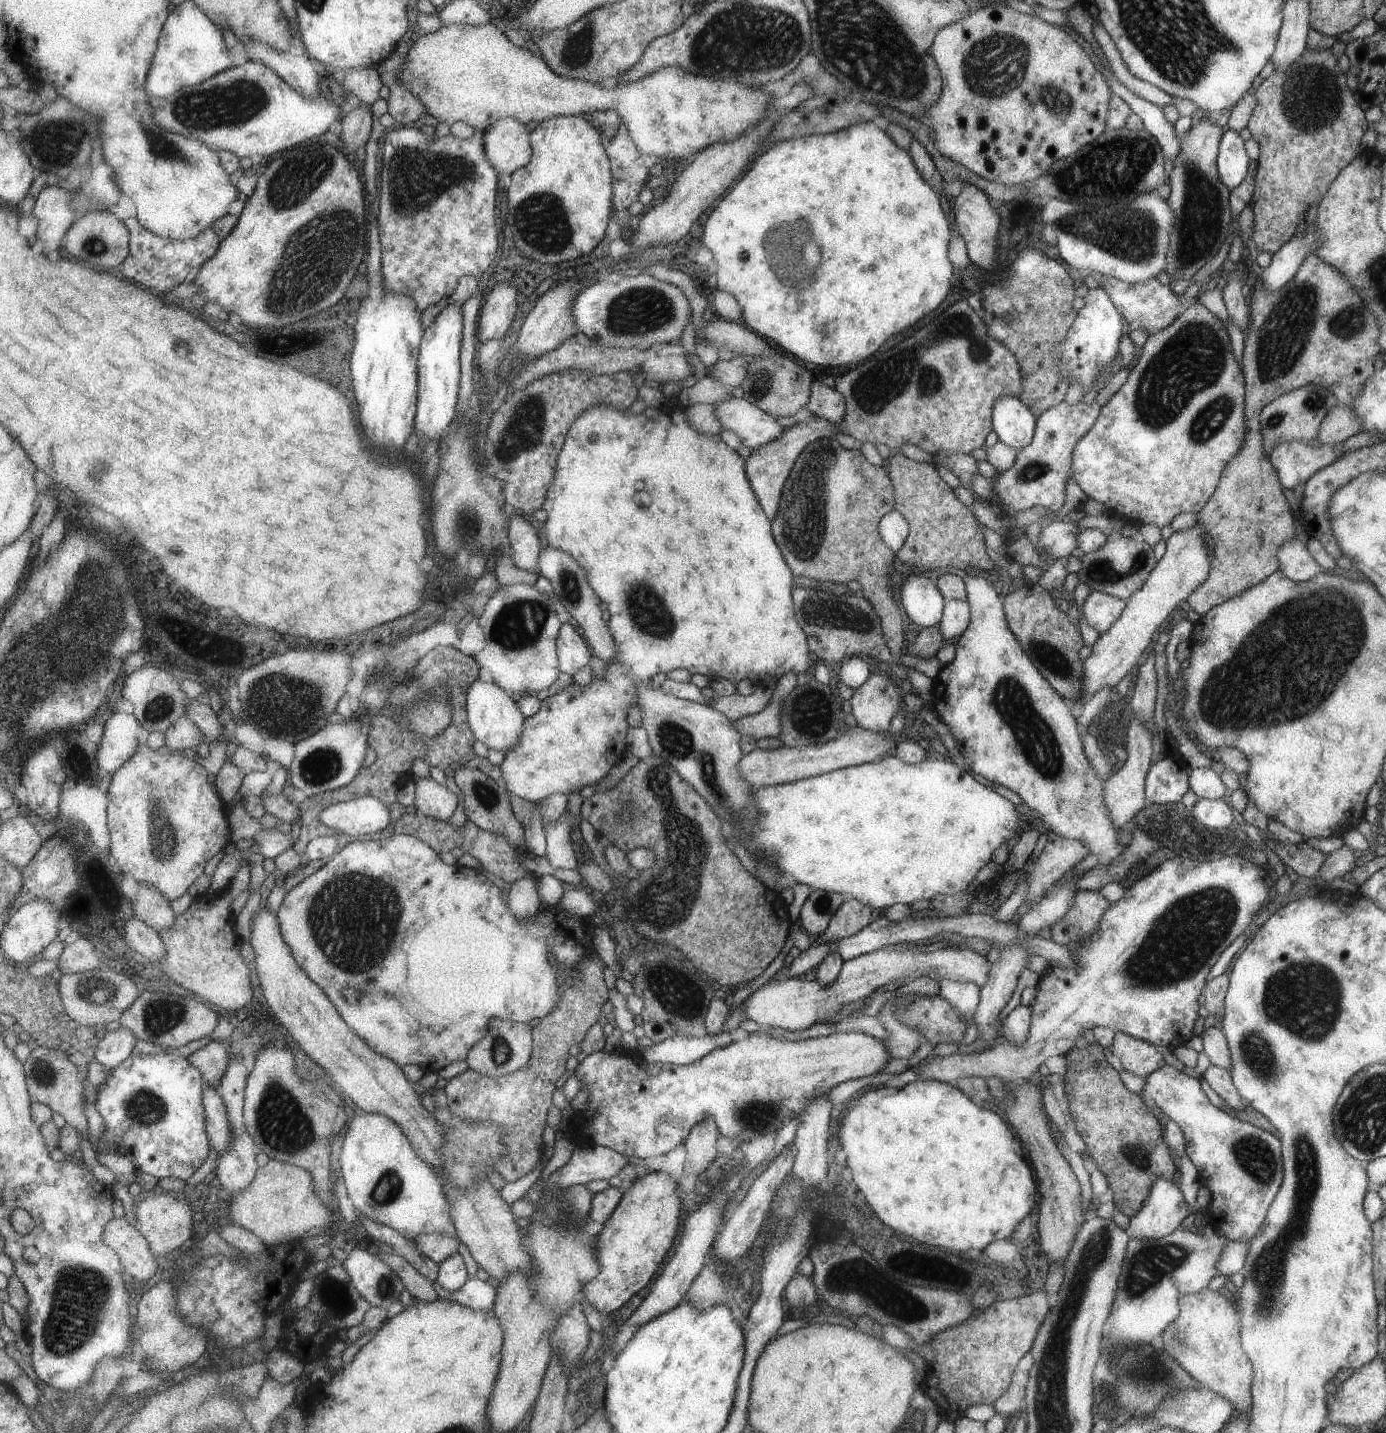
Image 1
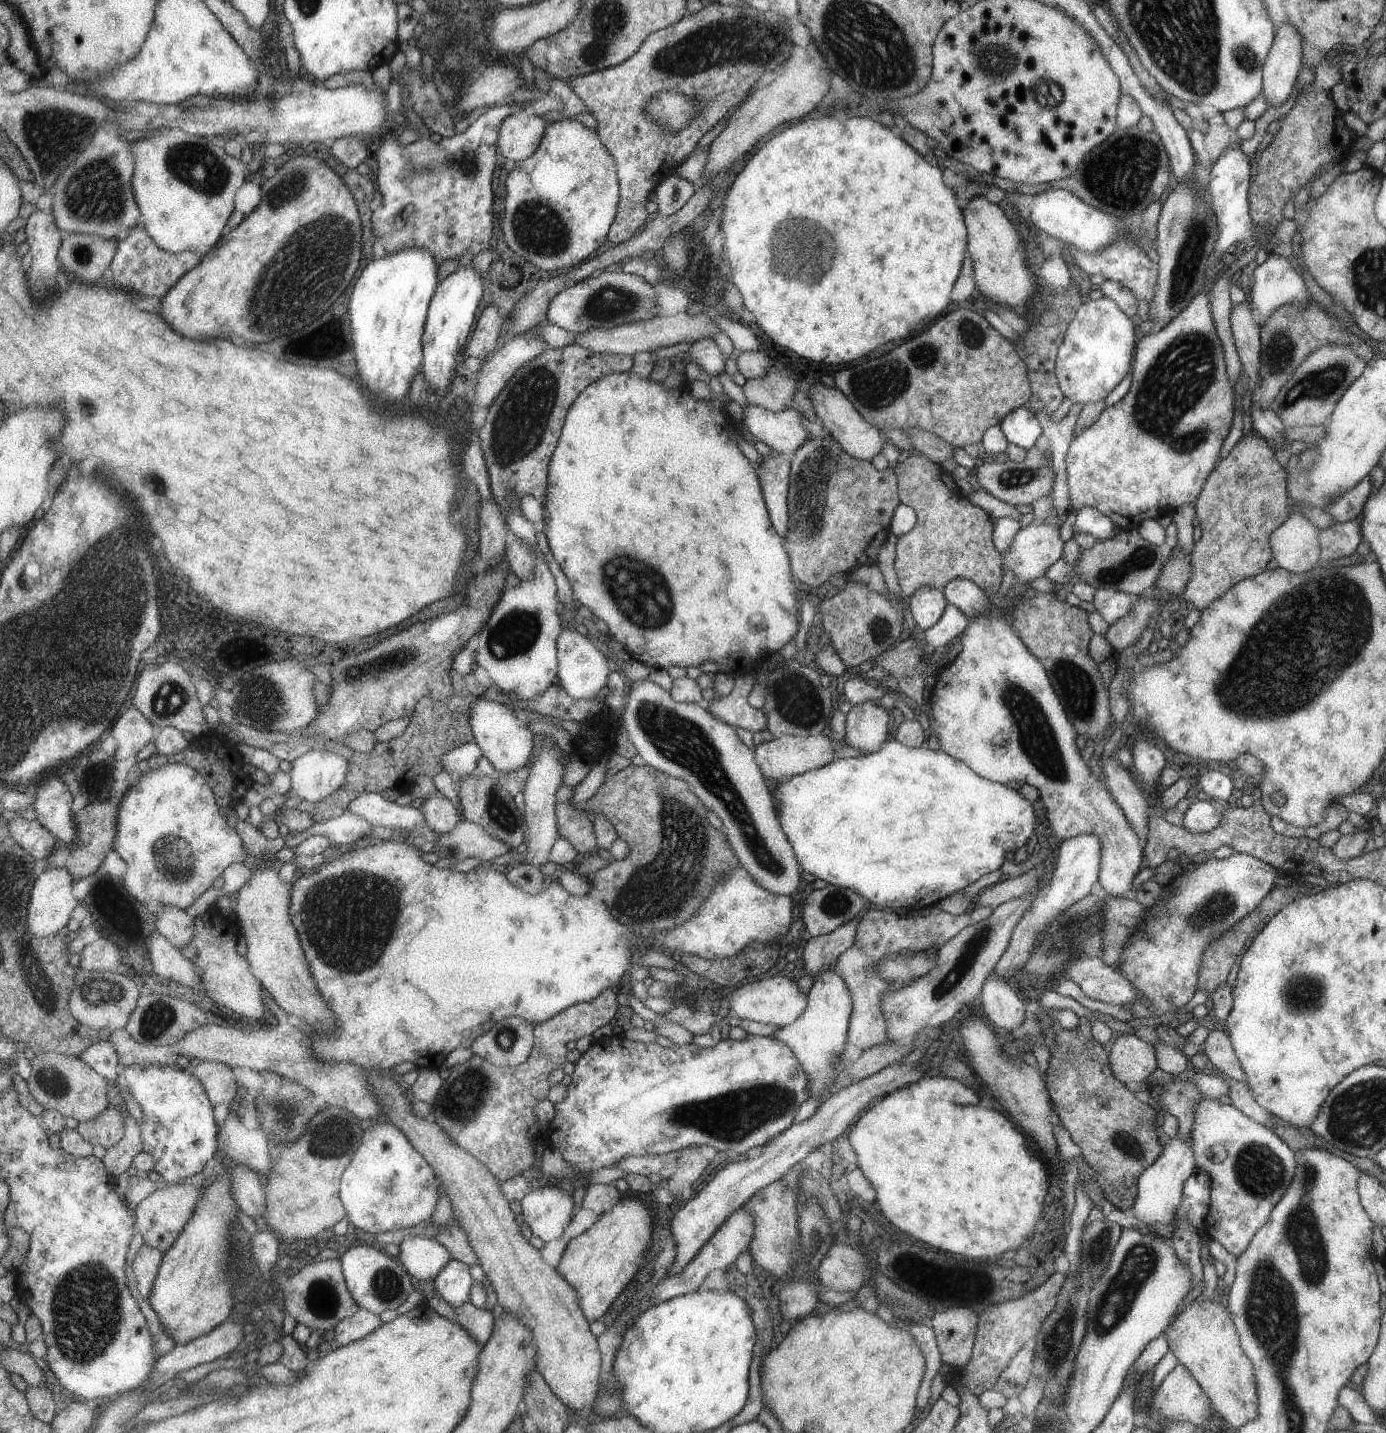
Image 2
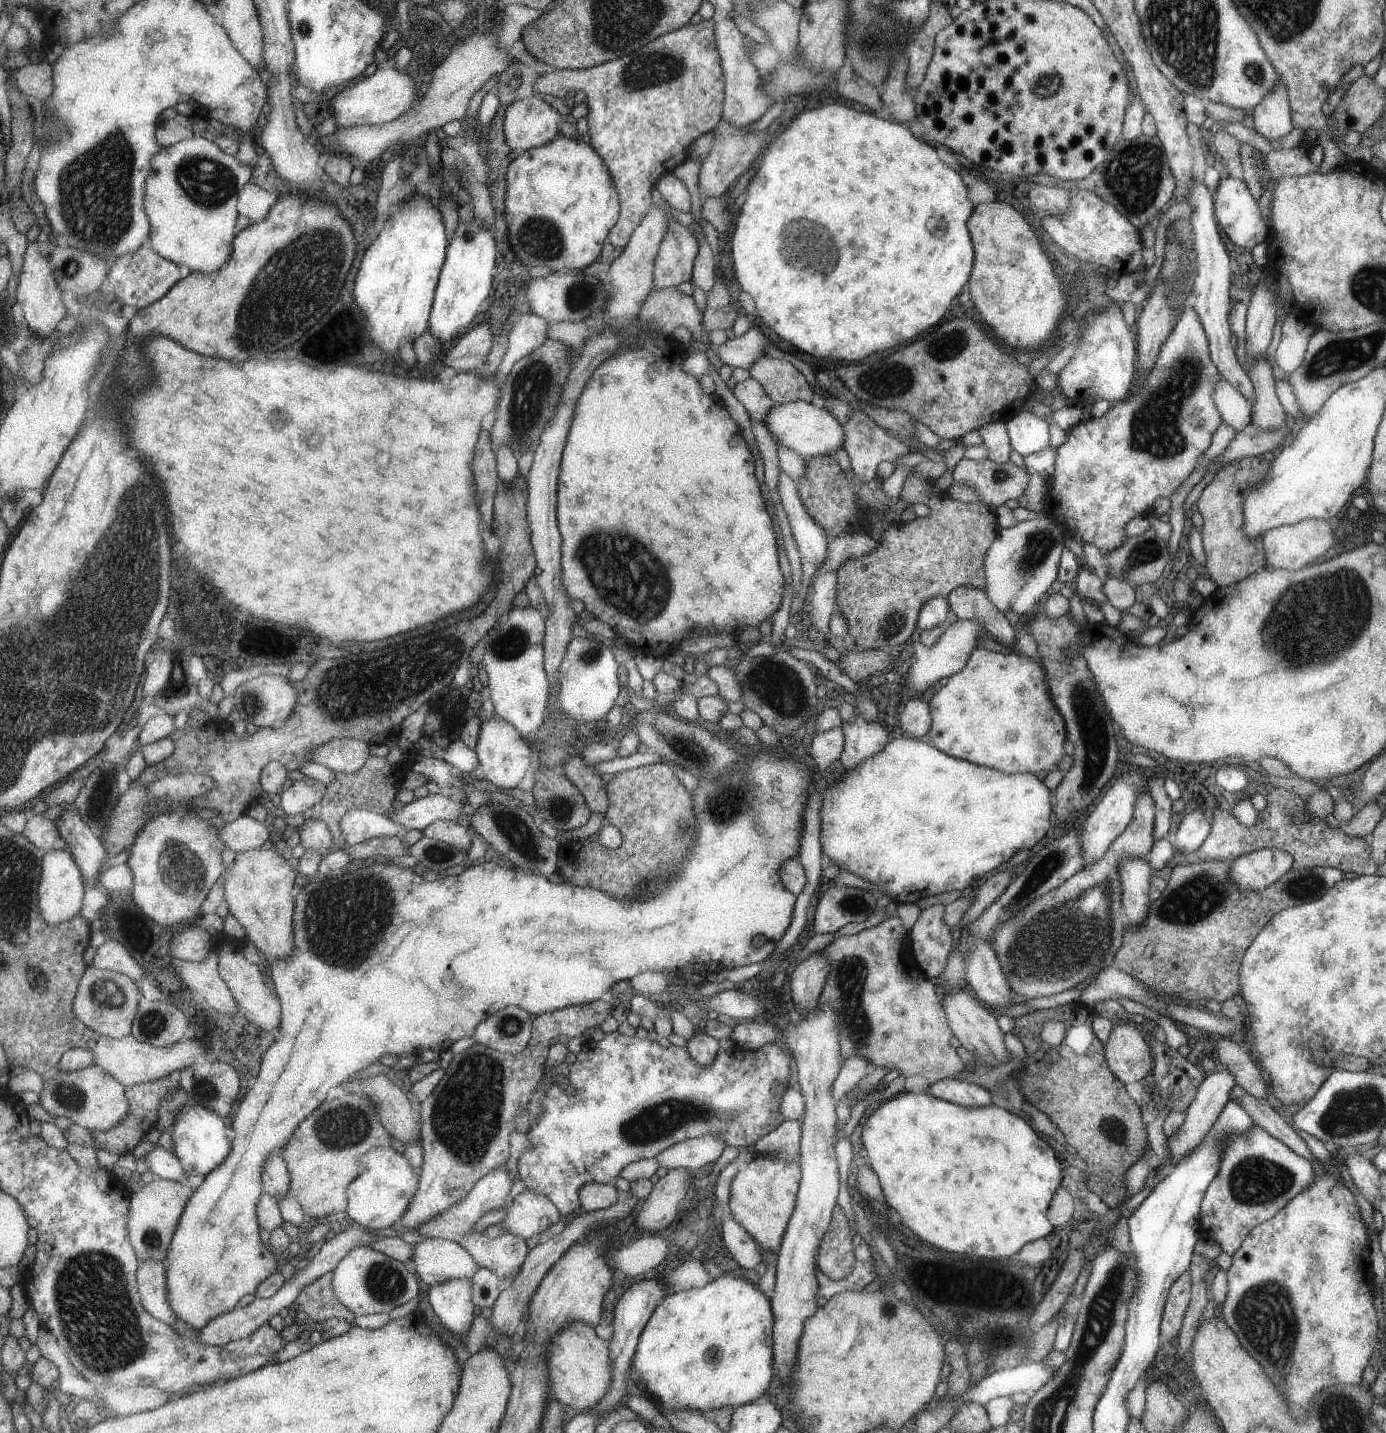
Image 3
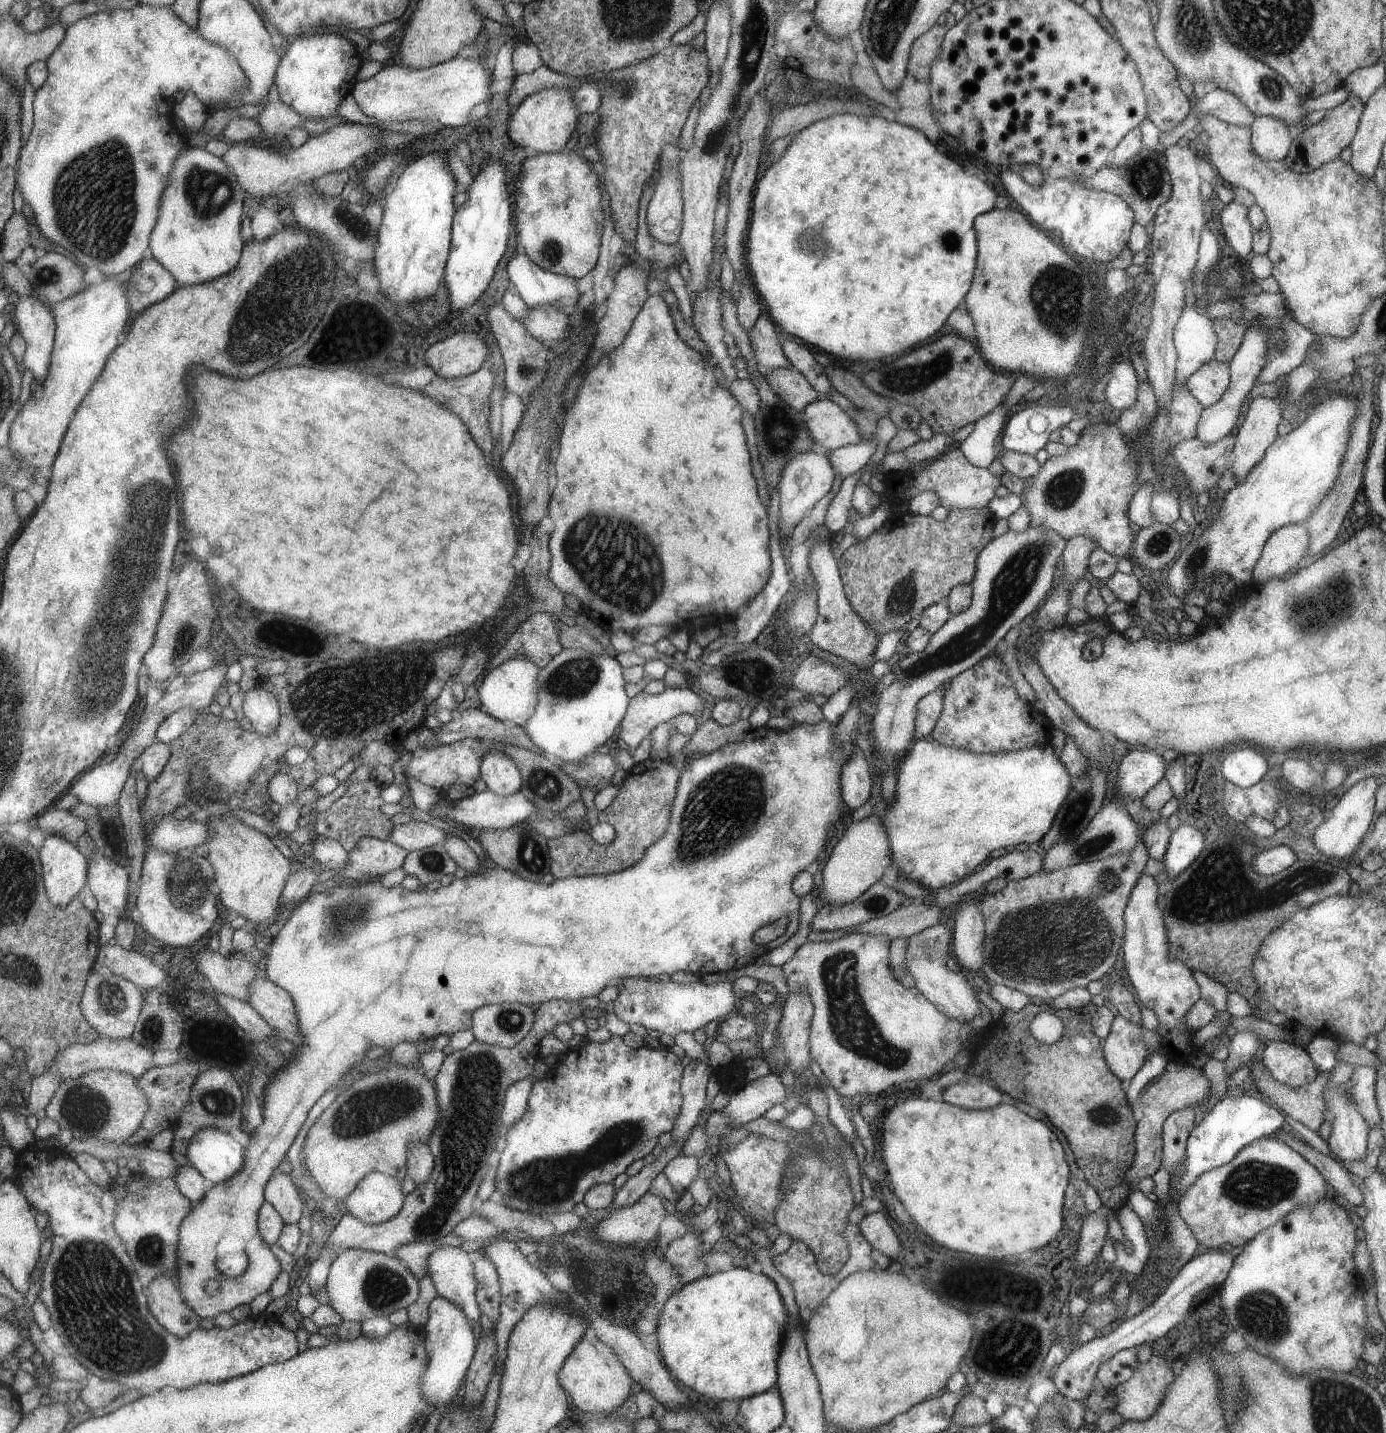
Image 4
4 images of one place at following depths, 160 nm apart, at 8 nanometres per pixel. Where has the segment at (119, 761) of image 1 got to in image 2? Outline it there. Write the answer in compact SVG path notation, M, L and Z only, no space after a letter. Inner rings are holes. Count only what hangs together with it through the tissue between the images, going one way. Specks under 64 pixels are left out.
M133 706L119 717L110 733L118 743L115 757L122 761L137 756L149 742L154 742L158 729L139 708Z

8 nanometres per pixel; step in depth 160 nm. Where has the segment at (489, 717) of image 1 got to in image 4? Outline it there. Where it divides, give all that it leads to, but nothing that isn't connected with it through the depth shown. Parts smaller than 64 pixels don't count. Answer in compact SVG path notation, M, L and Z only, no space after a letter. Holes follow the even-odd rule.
M491 749L482 758L482 780L501 796L519 793L521 790L521 771L516 760L503 749Z

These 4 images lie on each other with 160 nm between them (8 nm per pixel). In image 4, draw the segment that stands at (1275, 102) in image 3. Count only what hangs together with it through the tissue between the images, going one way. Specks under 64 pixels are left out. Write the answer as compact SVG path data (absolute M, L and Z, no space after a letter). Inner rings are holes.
M1271 115L1254 117L1251 128L1253 152L1263 160L1283 160L1290 147L1294 132L1281 119Z

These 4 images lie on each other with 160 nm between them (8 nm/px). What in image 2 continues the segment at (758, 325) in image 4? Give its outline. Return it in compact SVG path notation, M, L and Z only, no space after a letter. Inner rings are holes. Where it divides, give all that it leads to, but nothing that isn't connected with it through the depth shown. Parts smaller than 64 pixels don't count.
M713 336L699 338L689 344L687 353L681 355L685 362L695 362L707 375L717 375L725 372L725 358L719 352Z

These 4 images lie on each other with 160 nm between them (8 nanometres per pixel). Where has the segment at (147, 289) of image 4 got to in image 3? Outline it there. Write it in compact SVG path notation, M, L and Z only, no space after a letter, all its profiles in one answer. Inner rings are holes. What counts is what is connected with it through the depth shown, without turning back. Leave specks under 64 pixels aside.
M148 238L139 252L121 256L111 266L108 279L121 304L143 309L164 298L181 280L191 274L192 272L187 266L179 266L179 264L175 264L175 262L161 256L160 253L155 252L152 242Z

